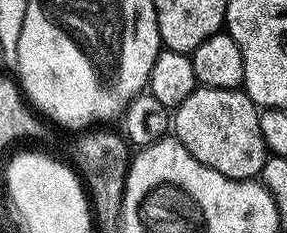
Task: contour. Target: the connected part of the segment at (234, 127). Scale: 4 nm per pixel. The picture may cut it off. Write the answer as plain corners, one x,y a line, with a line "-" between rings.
203,85
195,87
192,95
188,95
188,99
184,99
173,110
172,133
194,158
204,163
204,167
212,167
212,171
220,171
220,175
228,175
230,179
248,181
263,172
268,158
268,150
260,131
259,112
259,106
241,88
217,89

